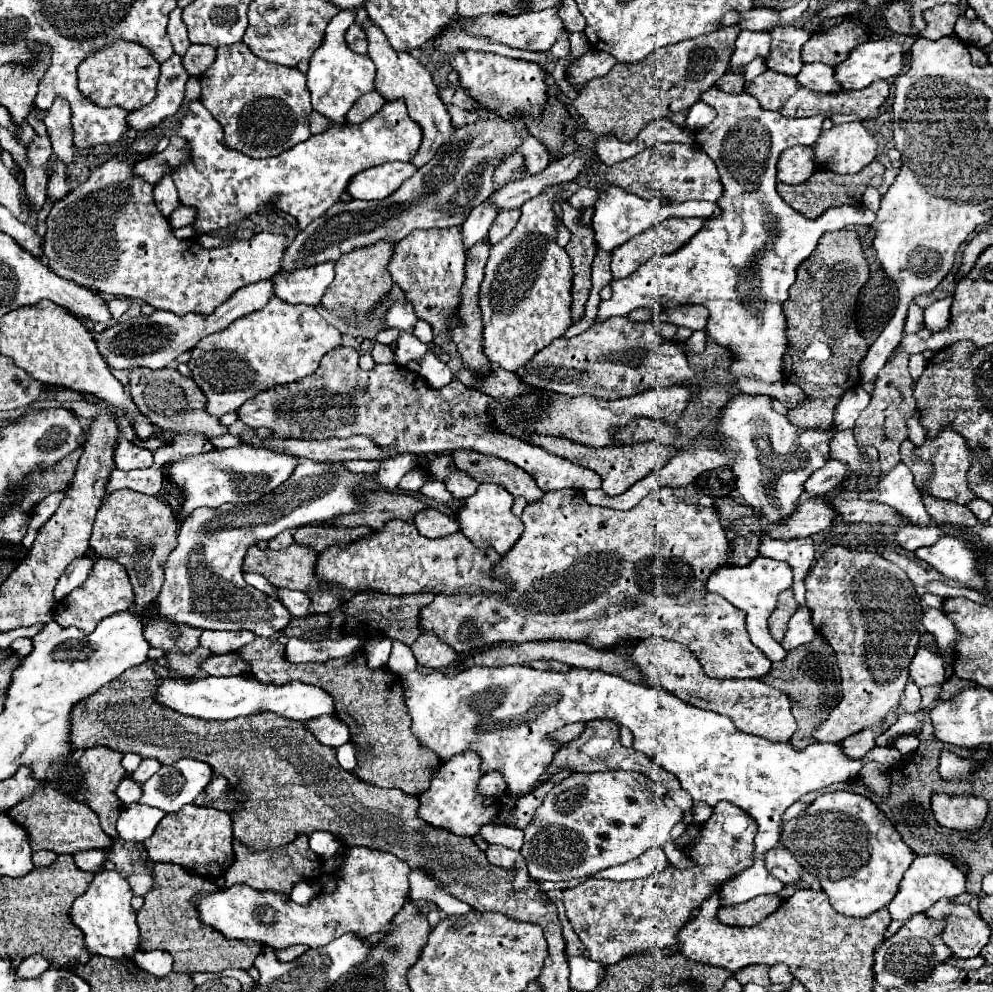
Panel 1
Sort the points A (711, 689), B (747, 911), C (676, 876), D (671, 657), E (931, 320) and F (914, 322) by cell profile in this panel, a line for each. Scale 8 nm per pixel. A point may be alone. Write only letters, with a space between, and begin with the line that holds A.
A D
B
C
E
F

